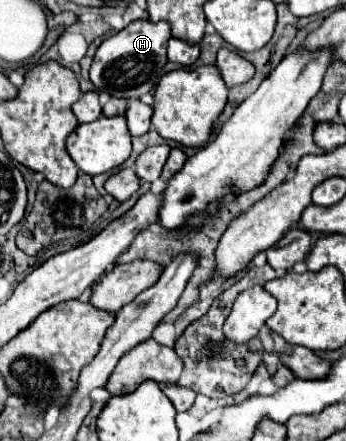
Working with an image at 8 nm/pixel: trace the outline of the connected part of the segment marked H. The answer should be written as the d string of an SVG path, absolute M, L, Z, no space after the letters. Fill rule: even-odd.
M133 20L121 32L101 42L91 64L91 82L97 90L109 92L115 98L139 98L145 92L151 92L163 76L163 66L167 64L169 38L171 26L167 22Z

